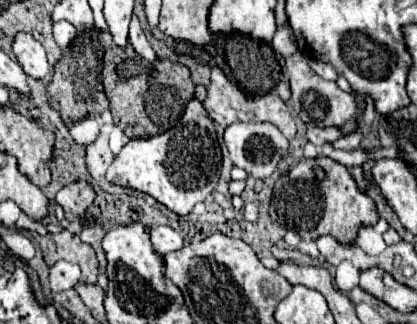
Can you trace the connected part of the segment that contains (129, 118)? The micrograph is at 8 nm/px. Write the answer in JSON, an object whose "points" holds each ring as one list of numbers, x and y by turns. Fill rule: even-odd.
{"points":[[108,31,100,33,100,41,106,47,102,83,110,101,114,123,118,123,128,137,150,137,170,129,184,113,186,103,194,97,190,69,182,63,172,63,160,57,152,65,148,65,136,55,130,45,124,49,118,47],[152,71,156,71,158,75,152,75]]}

